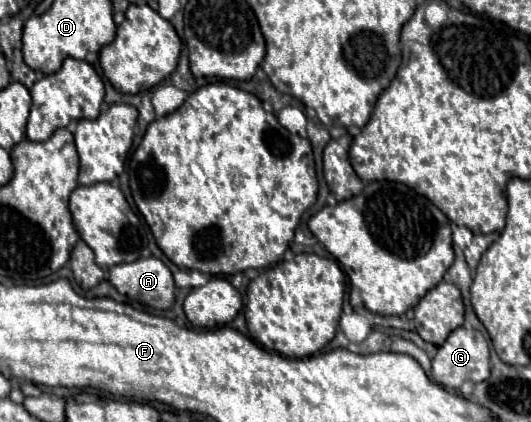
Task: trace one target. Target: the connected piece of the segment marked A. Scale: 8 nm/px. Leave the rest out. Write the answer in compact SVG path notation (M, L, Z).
M154 256L112 266L108 280L120 294L144 306L166 310L174 302L176 284L172 280L172 272Z

